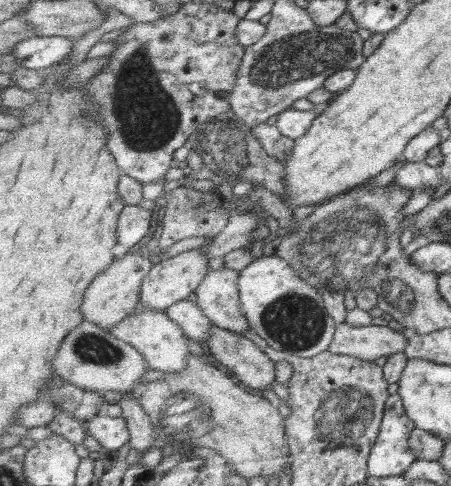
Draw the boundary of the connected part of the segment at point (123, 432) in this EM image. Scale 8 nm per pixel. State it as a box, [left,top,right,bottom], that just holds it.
[86,413,130,455]

